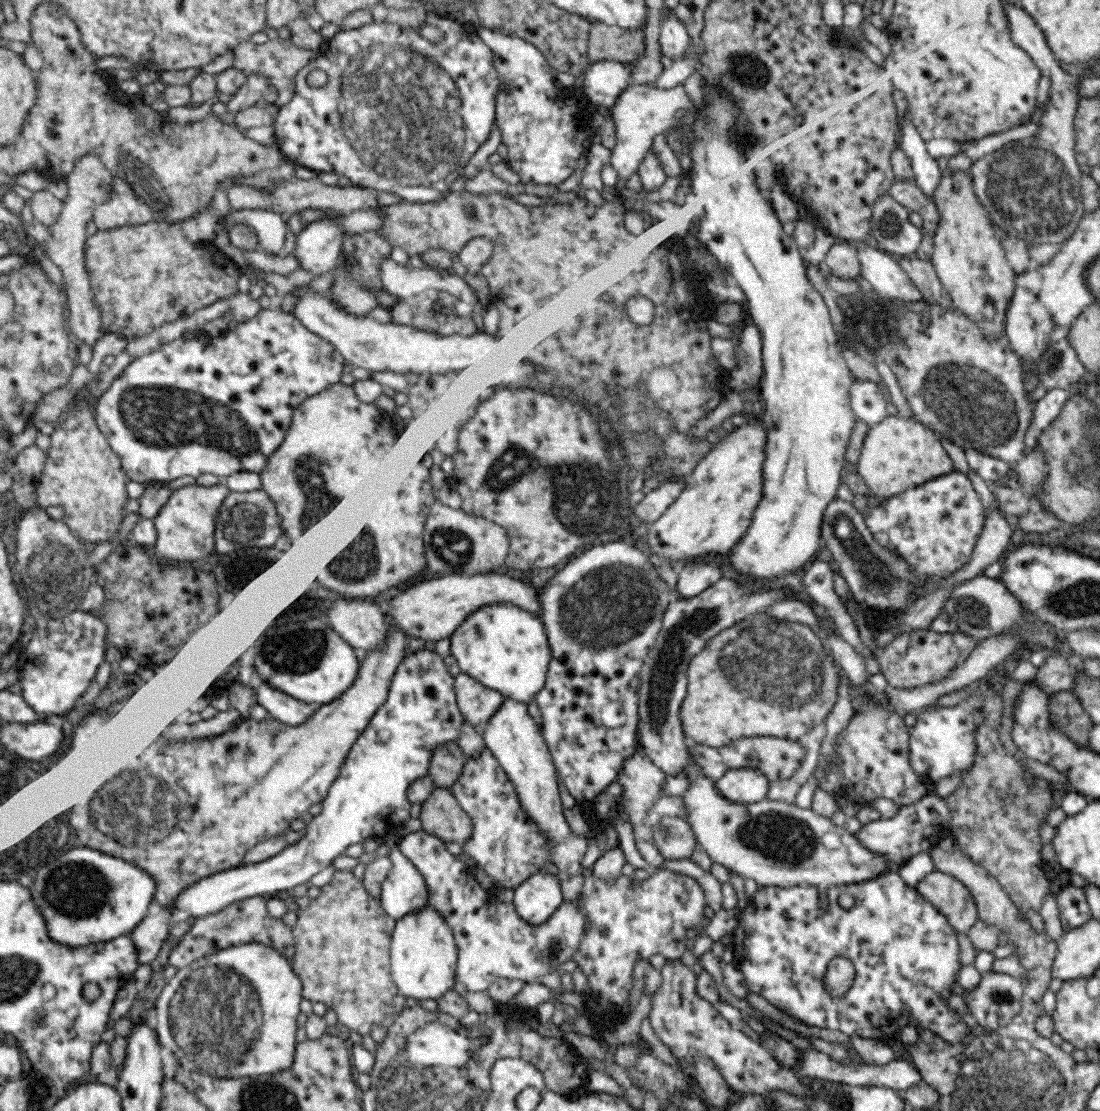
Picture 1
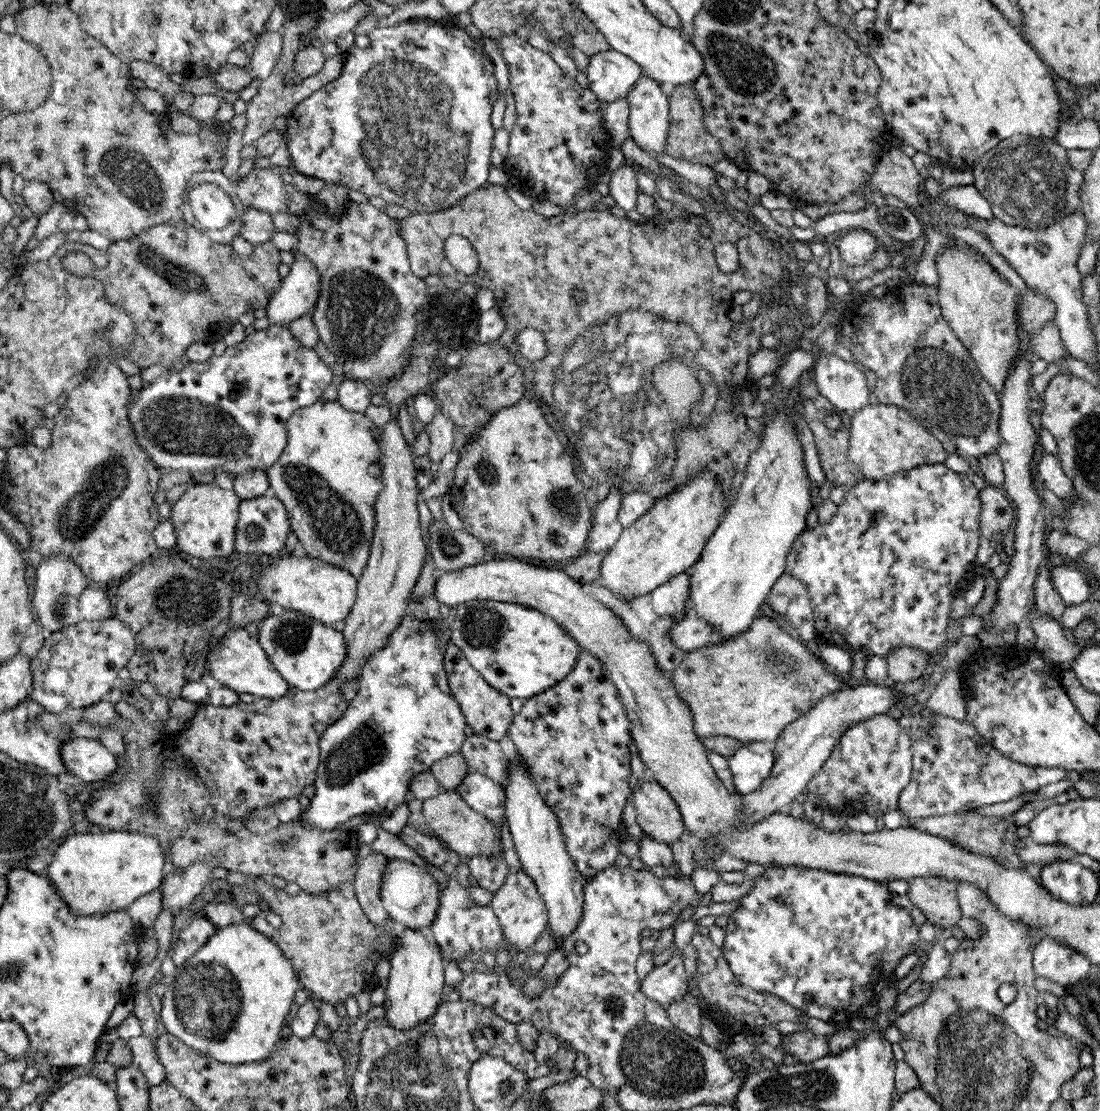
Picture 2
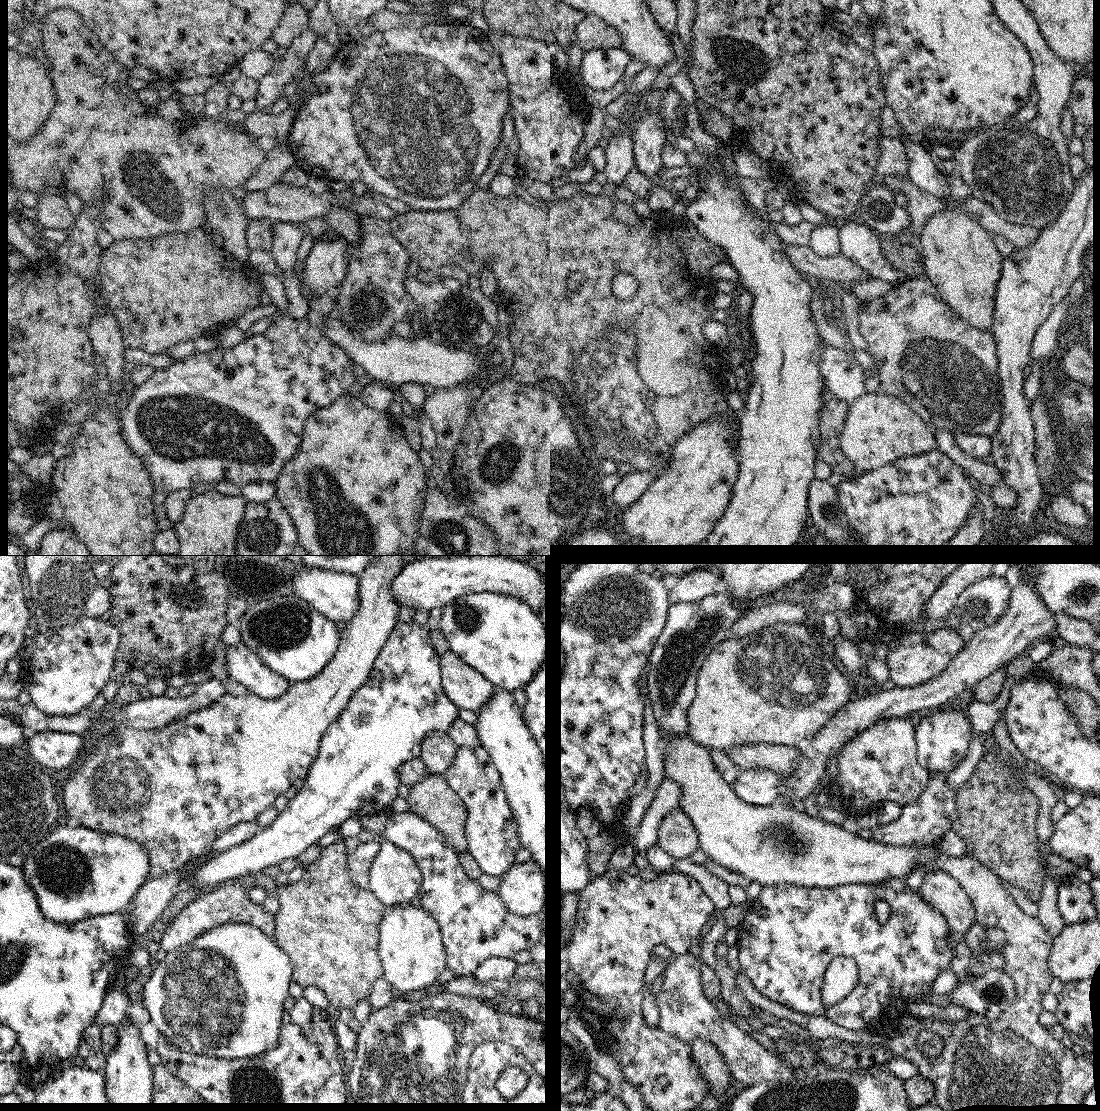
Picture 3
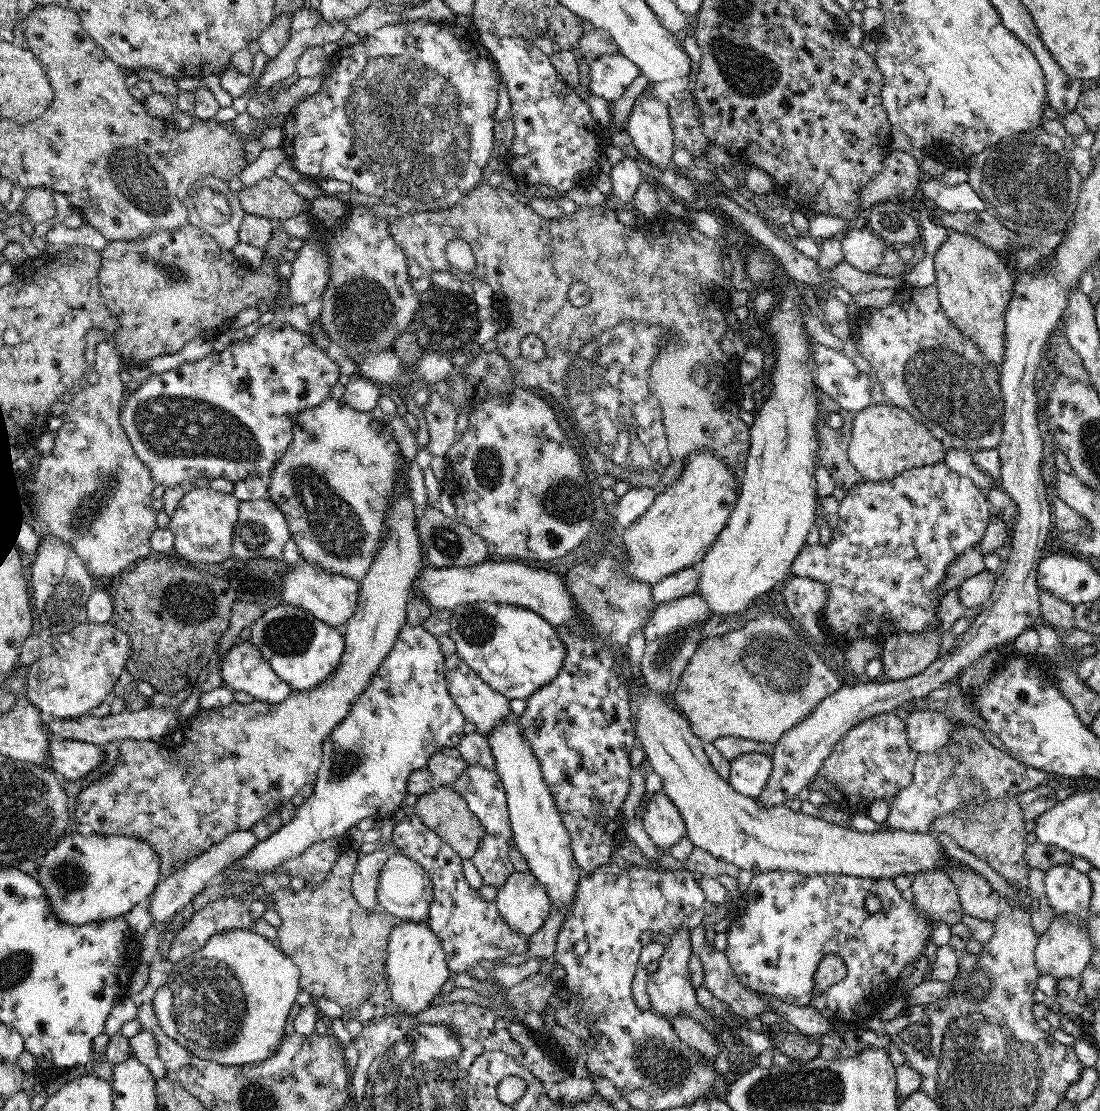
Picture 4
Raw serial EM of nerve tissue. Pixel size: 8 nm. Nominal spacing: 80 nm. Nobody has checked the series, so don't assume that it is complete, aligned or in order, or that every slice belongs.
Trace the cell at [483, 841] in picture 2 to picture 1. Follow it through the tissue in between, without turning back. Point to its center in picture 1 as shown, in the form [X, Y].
[442, 814]

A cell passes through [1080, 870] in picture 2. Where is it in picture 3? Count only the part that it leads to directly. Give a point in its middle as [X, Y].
[1074, 900]

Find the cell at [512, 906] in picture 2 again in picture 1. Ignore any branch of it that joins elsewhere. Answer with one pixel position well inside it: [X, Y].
[539, 898]

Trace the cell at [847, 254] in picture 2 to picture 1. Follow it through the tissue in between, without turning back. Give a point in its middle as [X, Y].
[881, 270]

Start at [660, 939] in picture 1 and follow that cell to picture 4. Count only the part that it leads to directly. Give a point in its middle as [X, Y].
[638, 1050]

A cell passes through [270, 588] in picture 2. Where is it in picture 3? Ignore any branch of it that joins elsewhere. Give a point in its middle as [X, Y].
[335, 595]

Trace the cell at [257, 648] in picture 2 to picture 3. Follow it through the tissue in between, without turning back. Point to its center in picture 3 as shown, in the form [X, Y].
[244, 665]

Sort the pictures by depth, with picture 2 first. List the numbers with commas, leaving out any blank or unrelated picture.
2, 4, 3, 1

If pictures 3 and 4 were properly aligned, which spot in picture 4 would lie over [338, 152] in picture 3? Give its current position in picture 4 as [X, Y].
[331, 153]

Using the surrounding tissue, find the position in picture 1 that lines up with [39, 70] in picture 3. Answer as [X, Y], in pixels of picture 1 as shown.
[23, 60]

